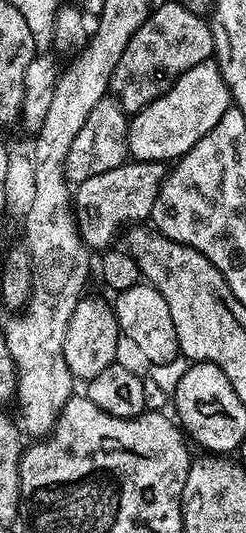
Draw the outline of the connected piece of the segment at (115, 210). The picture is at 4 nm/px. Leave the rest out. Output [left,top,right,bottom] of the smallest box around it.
[73,161,168,251]

